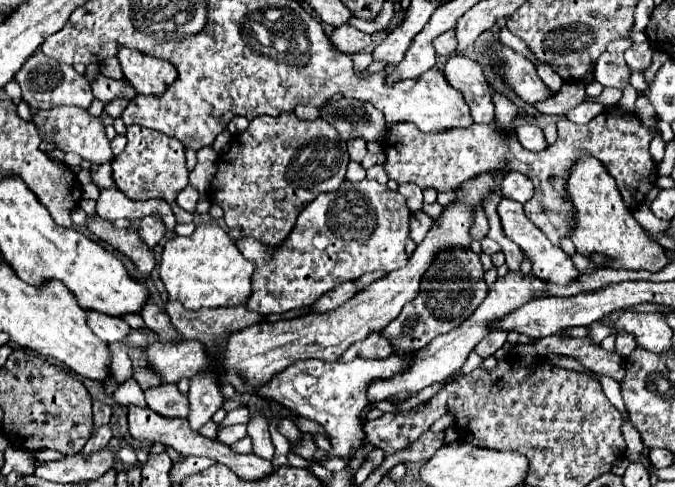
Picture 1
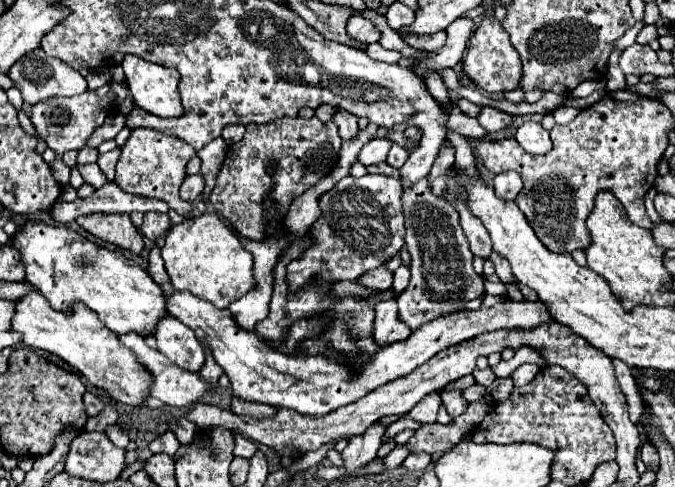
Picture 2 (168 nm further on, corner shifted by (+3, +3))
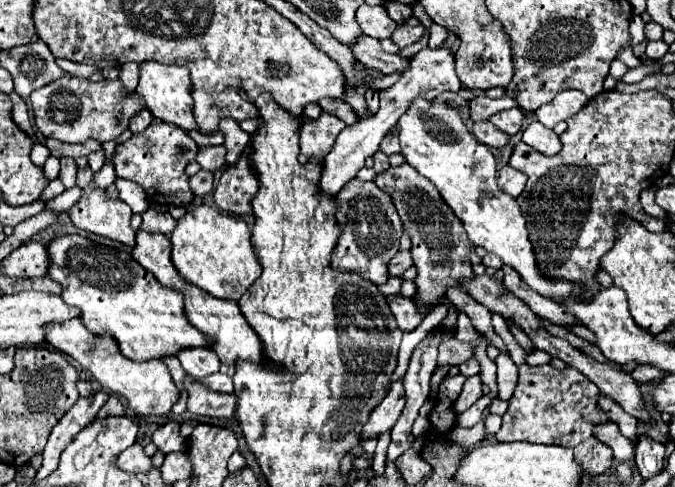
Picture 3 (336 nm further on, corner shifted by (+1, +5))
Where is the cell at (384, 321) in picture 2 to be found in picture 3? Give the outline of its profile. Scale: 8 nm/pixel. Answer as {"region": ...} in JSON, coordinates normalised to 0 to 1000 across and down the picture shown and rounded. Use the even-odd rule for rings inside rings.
{"region":[[[584,604],[584,608],[572,608],[572,620],[590,661],[590,678],[599,686],[610,682],[628,657],[628,645],[616,632],[616,624],[607,612]]]}

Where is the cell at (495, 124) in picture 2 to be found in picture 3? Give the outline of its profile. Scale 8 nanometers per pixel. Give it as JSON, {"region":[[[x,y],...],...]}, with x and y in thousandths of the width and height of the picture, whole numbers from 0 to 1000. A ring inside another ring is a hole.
{"region":[[[764,218],[764,222],[747,226],[747,230],[735,230],[735,234],[726,242],[726,251],[729,251],[738,267],[744,267],[744,271],[764,275],[764,271],[770,267],[770,259],[773,259],[776,238],[779,238],[779,230]]]}

